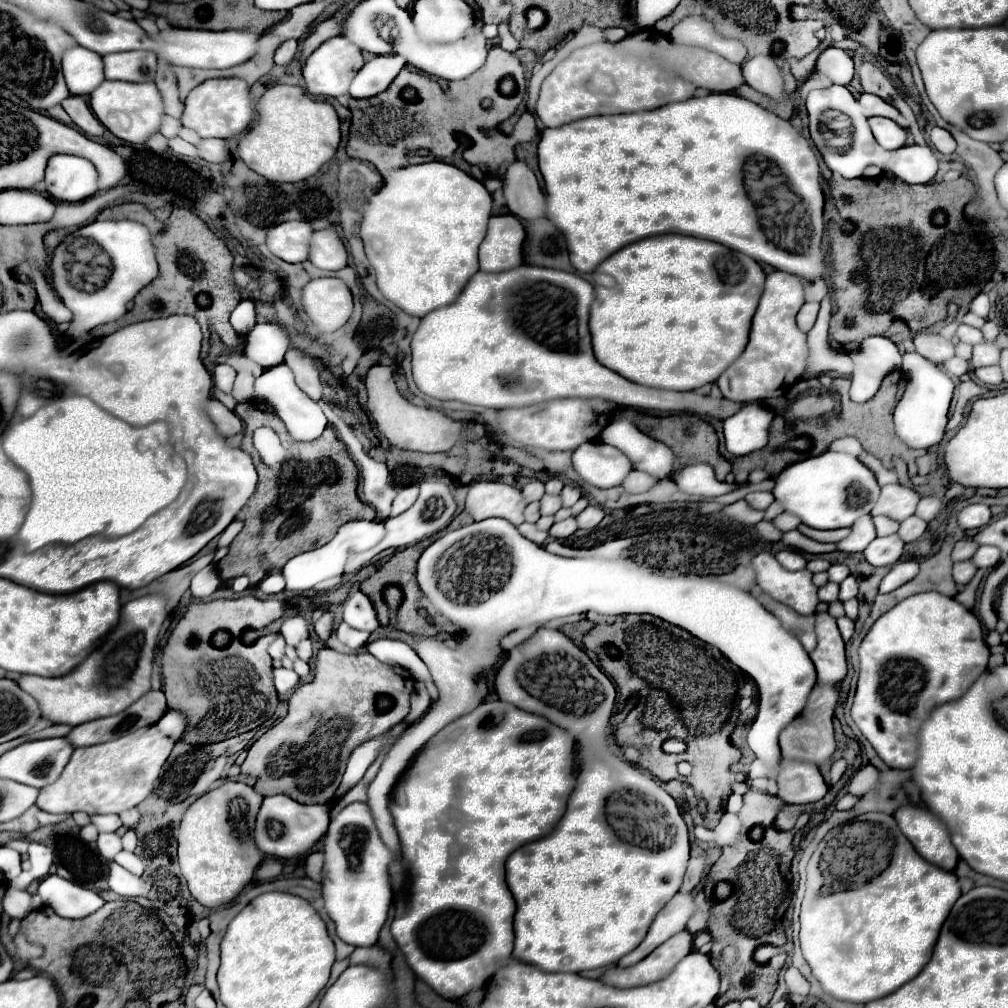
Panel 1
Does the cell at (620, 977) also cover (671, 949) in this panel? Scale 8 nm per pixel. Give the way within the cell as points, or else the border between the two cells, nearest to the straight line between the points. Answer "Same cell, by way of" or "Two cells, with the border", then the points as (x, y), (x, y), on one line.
Same cell, by way of (647, 966)

